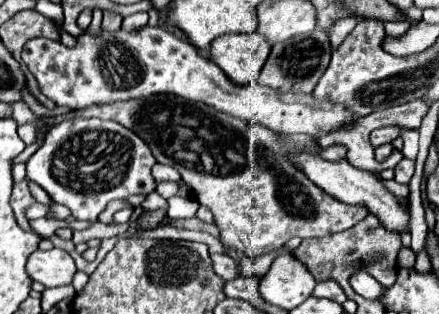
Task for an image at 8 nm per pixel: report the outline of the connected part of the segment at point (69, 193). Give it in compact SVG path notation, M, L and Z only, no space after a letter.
M71 119L55 125L43 139L41 147L27 161L27 179L41 185L55 203L71 209L71 215L79 221L95 221L97 215L113 199L125 199L129 195L147 195L155 191L155 179L151 167L155 157L151 149L135 133L115 121L103 119Z

